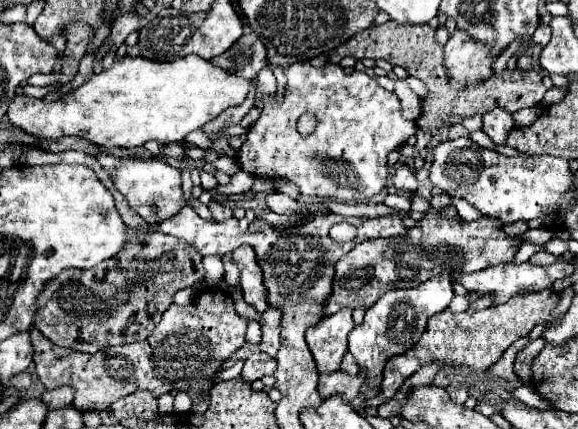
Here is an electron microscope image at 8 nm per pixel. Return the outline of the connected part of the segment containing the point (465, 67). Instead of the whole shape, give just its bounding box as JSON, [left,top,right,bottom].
[443,31,495,89]

